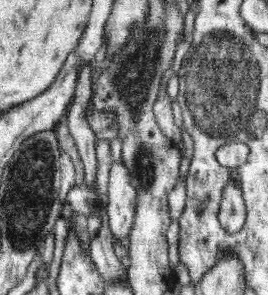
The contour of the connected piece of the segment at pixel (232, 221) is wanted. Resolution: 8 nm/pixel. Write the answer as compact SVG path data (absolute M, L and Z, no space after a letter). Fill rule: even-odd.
M242 178L228 181L224 187L219 205L219 222L228 232L234 233L243 228L246 219L246 201Z

